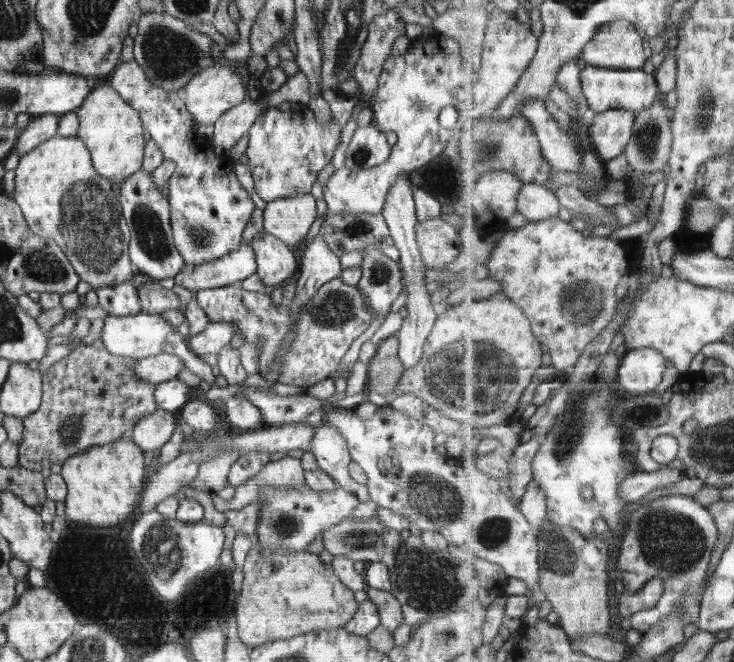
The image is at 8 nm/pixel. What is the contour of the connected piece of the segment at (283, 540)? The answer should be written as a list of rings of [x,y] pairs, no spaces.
[[[268,486],[259,492],[258,500],[263,502],[263,510],[258,520],[256,542],[261,548],[279,548],[284,552],[306,552],[312,540],[321,539],[324,529],[339,527],[359,506],[358,495],[340,486],[332,492],[308,490],[298,494],[291,489]]]

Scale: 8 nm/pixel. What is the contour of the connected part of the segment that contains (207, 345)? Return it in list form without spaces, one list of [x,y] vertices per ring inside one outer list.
[[[226,322],[208,323],[204,330],[192,336],[188,336],[186,344],[197,355],[217,354],[230,342],[234,335],[234,324]]]

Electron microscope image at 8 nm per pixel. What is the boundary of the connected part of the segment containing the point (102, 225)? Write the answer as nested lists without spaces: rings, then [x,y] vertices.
[[[55,135],[36,148],[30,149],[30,152],[22,155],[14,170],[14,182],[14,199],[30,230],[58,243],[64,254],[68,255],[72,267],[82,281],[90,284],[93,290],[132,281],[136,270],[128,254],[128,221],[122,214],[118,195],[112,190],[112,182],[96,172],[90,149],[80,138]]]

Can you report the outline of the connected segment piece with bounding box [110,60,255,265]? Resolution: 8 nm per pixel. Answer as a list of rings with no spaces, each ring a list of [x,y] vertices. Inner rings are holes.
[[[136,60],[120,62],[110,78],[110,84],[116,92],[138,111],[143,129],[148,131],[151,140],[154,140],[156,145],[160,147],[165,160],[176,164],[174,174],[169,178],[167,198],[171,212],[174,245],[178,247],[180,255],[184,257],[184,262],[195,265],[202,264],[238,249],[241,245],[242,232],[244,232],[246,224],[250,222],[250,216],[252,216],[255,206],[250,199],[251,194],[242,186],[235,175],[234,160],[226,154],[218,155],[216,151],[209,149],[210,141],[194,132],[196,123],[188,112],[181,92],[166,91],[166,89],[150,83],[150,79]]]

